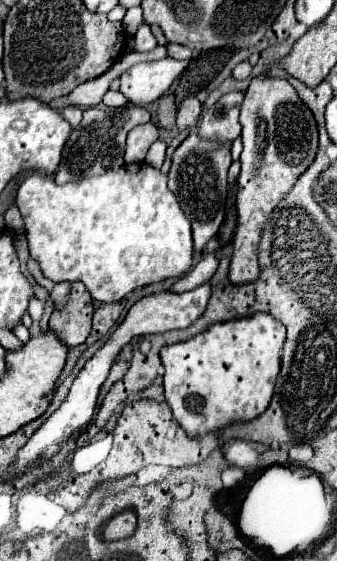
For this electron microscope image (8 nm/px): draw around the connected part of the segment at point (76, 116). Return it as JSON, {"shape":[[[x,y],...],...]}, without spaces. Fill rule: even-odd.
{"shape":[[[74,105],[64,107],[62,115],[66,117],[66,121],[68,121],[72,127],[78,127],[80,121],[82,121],[82,109],[80,109],[80,107],[74,107]]]}

